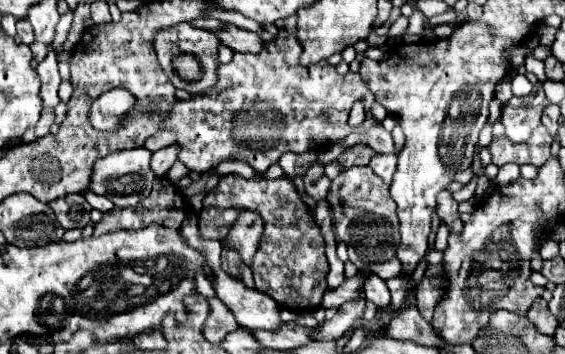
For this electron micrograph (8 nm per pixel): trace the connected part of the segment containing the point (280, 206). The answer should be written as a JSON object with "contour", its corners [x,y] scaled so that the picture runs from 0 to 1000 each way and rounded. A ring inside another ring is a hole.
{"contour":[[[402,492],[391,503],[388,525],[370,542],[359,565],[359,593],[352,599],[352,650],[359,672],[398,672],[405,655],[405,638],[412,633],[412,610],[419,610],[427,599],[427,588],[441,588],[455,605],[462,605],[465,616],[465,667],[458,684],[458,706],[448,723],[448,785],[451,785],[451,814],[458,825],[476,831],[494,864],[512,870],[512,876],[558,876],[561,864],[568,864],[572,831],[582,819],[582,808],[575,802],[575,780],[582,768],[582,740],[575,723],[575,689],[568,672],[568,655],[547,599],[547,582],[536,571],[536,559],[529,554],[522,520],[512,503],[494,503],[494,508],[437,508],[427,503],[419,492]]]}

